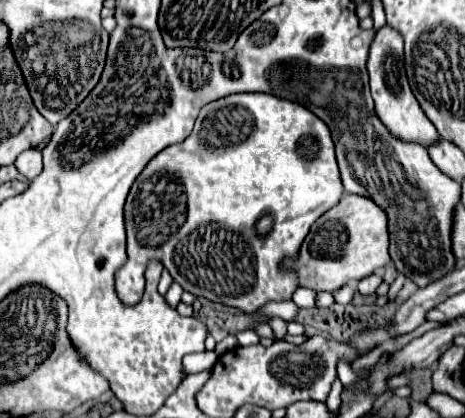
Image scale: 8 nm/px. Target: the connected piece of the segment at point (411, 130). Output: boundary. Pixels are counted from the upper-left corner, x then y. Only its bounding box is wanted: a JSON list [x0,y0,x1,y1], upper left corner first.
[367,25,439,147]

